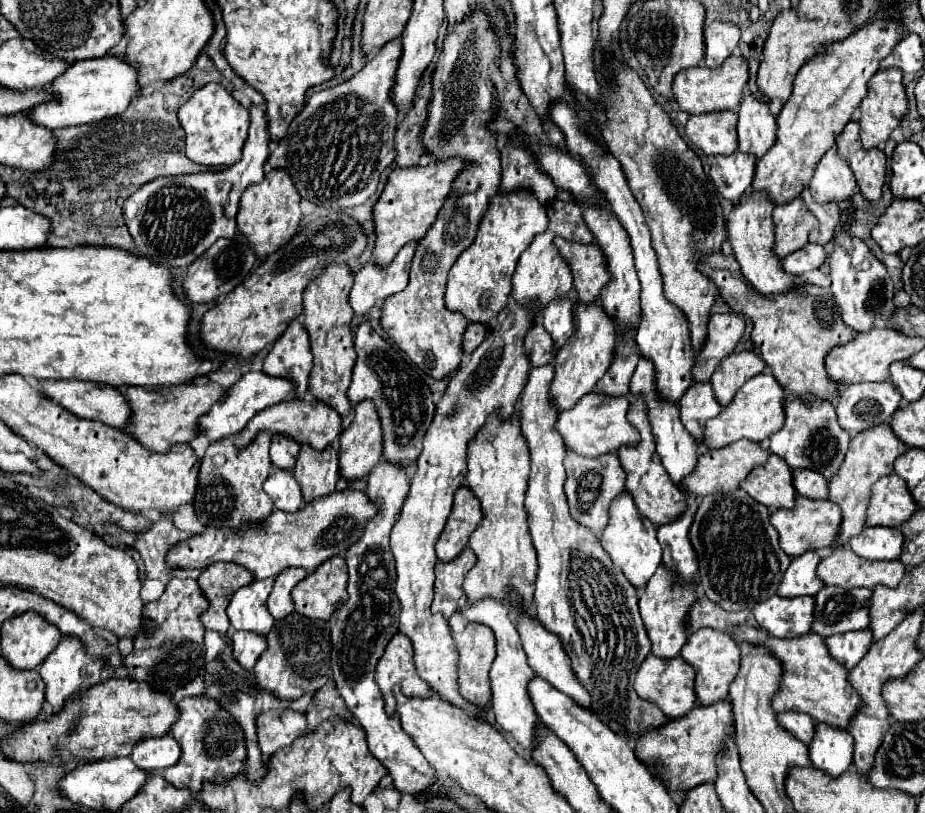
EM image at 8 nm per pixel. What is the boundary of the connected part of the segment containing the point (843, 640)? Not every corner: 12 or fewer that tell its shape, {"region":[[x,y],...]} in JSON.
{"region":[[870,629],[826,639],[830,657],[848,671],[872,645]]}

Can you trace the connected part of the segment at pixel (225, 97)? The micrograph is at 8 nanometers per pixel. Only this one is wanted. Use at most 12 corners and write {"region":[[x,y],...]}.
{"region":[[220,83],[178,111],[188,159],[242,157],[248,109]]}

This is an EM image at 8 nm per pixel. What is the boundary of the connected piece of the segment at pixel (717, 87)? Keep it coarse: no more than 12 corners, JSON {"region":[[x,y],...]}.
{"region":[[742,57],[698,65],[672,83],[690,115],[736,111],[750,75]]}

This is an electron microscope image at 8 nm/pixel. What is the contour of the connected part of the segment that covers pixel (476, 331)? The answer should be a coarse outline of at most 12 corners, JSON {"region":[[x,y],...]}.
{"region":[[470,323],[464,333],[464,353],[472,353],[484,339],[488,327]]}

